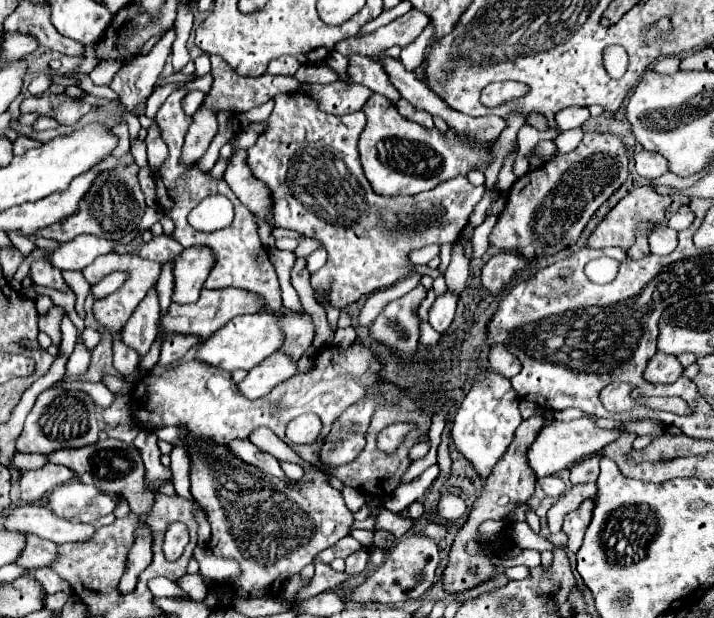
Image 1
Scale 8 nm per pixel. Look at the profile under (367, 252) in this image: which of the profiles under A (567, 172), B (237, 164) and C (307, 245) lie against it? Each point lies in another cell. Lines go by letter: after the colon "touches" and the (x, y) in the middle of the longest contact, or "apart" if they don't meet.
A: apart
B: touches (260, 181)
C: touches (314, 237)

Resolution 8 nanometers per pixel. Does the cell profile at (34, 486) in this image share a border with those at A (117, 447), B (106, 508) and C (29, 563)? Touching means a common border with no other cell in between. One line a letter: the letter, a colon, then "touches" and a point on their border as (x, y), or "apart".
A: touches (66, 467)
B: touches (60, 485)
C: apart

